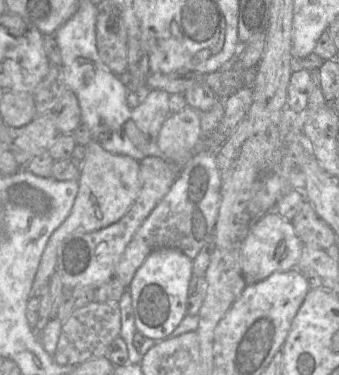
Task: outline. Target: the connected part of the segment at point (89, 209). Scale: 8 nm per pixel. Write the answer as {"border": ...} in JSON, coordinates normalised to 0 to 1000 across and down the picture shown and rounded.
{"border":[[[268,376],[254,387],[257,411],[242,429],[230,515],[206,571],[147,629],[106,725],[86,795],[115,792],[121,768],[145,755],[165,723],[171,664],[212,621],[271,619],[351,589],[389,549],[413,507],[410,429],[375,416],[307,400],[298,387]]]}

